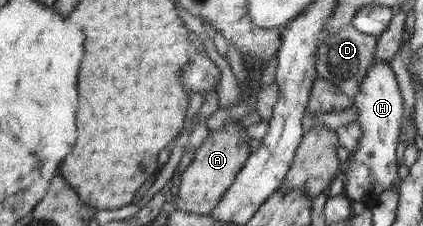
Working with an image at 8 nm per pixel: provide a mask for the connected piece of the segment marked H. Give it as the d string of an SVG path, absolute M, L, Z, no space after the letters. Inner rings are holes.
M384 61L371 64L353 101L359 114L357 122L361 126L362 136L358 148L351 152L343 166L343 195L351 202L363 201L367 209L372 209L381 193L391 187L399 176L395 149L403 121L403 97L391 65Z

